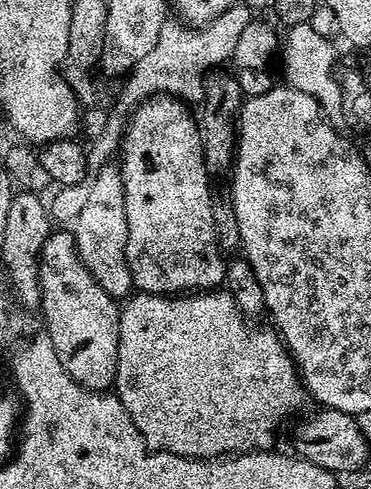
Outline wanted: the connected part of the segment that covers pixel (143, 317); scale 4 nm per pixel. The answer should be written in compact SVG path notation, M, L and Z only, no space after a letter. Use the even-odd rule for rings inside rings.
M208 289L203 293L184 293L179 297L163 293L150 295L136 293L123 304L120 313L120 336L118 337L118 365L116 366L115 394L120 396L126 413L140 430L140 436L149 448L169 451L175 455L184 455L188 459L216 461L245 449L268 449L273 446L272 434L280 427L280 422L287 415L292 415L304 403L306 391L302 386L301 376L284 340L271 326L251 327L249 320L240 311L232 296L224 289Z

